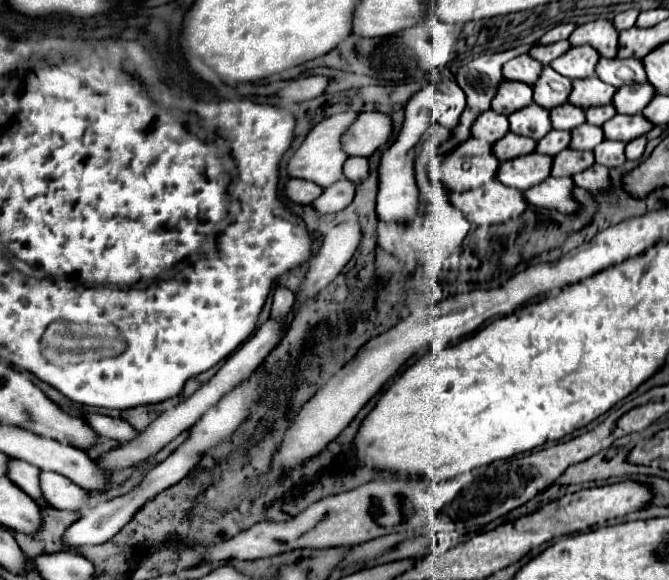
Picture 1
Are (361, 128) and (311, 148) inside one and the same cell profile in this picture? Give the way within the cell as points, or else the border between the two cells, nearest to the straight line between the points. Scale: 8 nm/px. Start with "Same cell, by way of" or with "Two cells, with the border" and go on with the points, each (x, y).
Two cells, with the border (348, 157), (348, 154), (343, 150), (343, 136), (345, 135), (345, 132), (347, 132), (347, 130), (351, 127), (351, 124), (357, 119), (359, 111)

